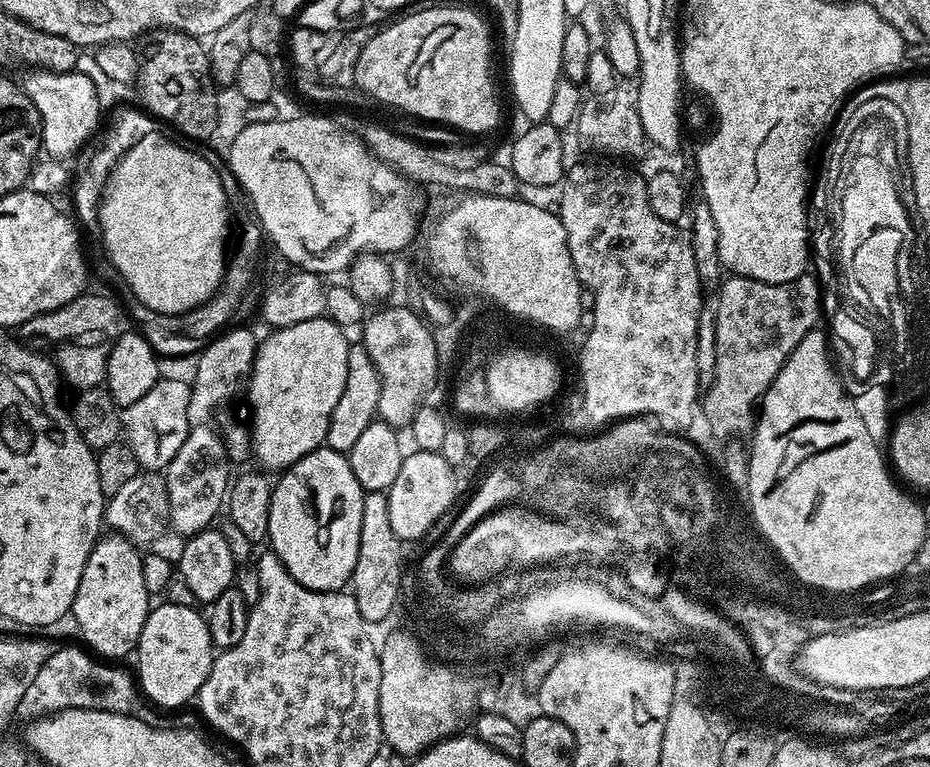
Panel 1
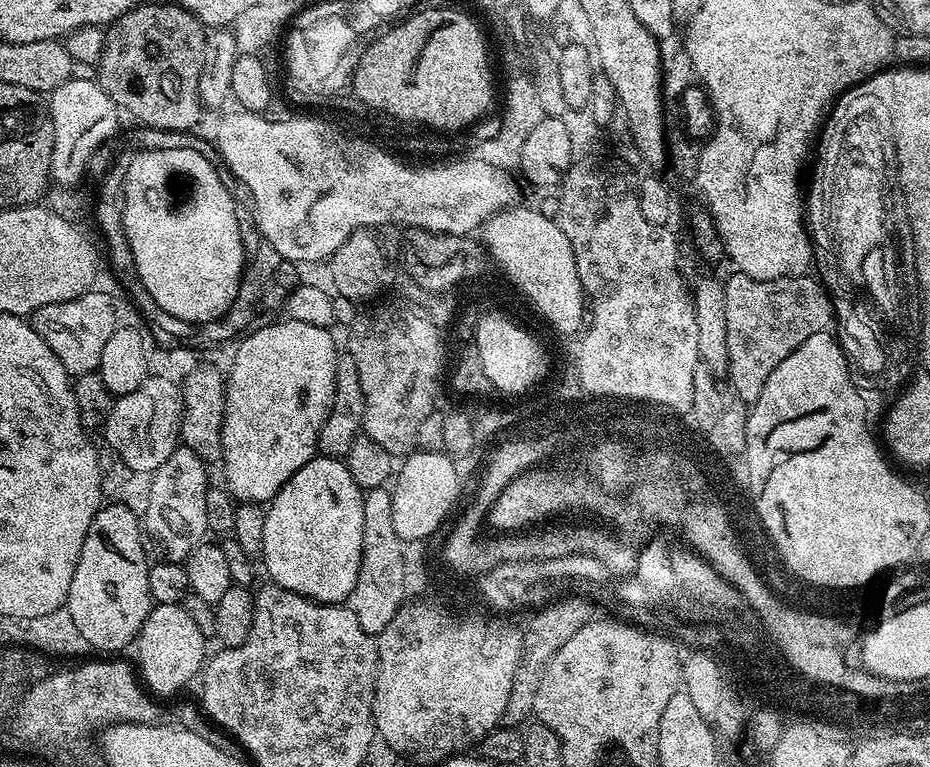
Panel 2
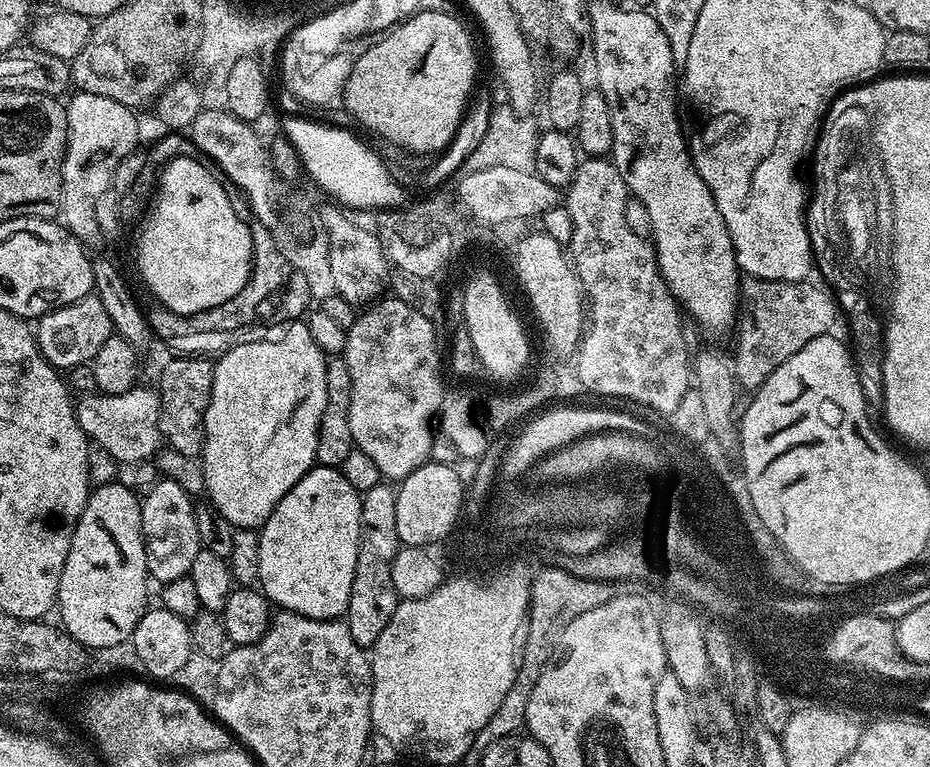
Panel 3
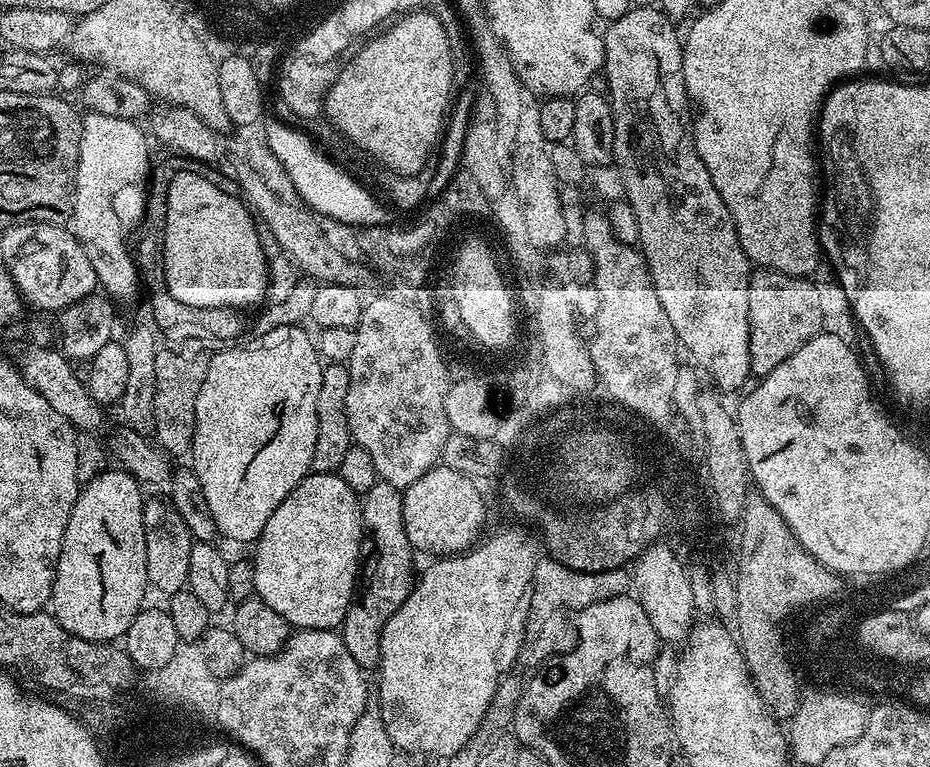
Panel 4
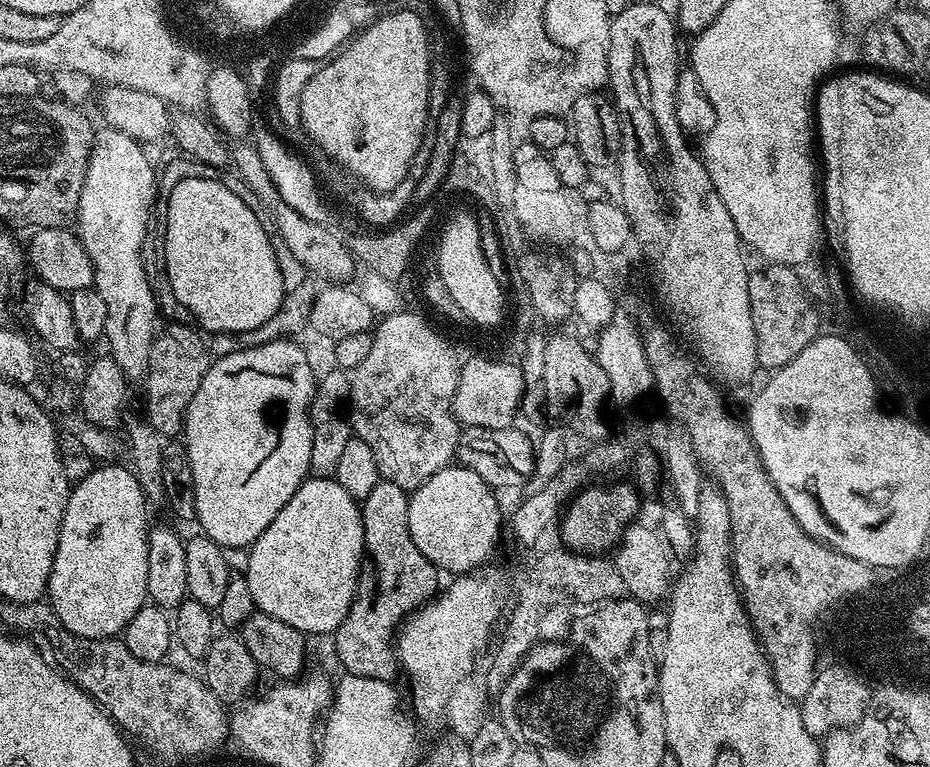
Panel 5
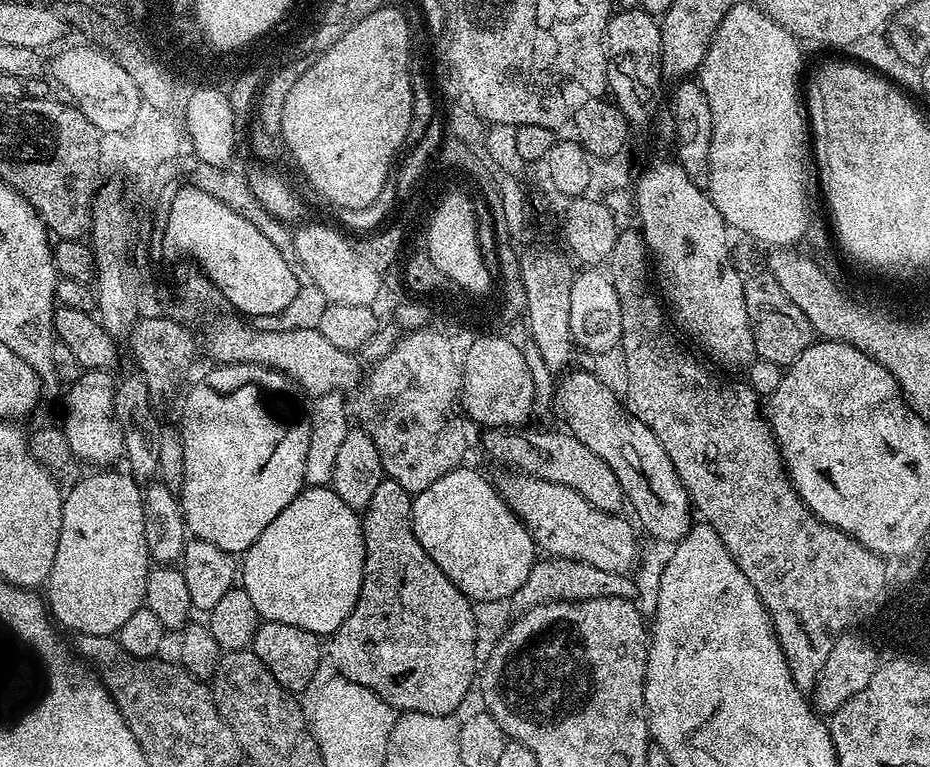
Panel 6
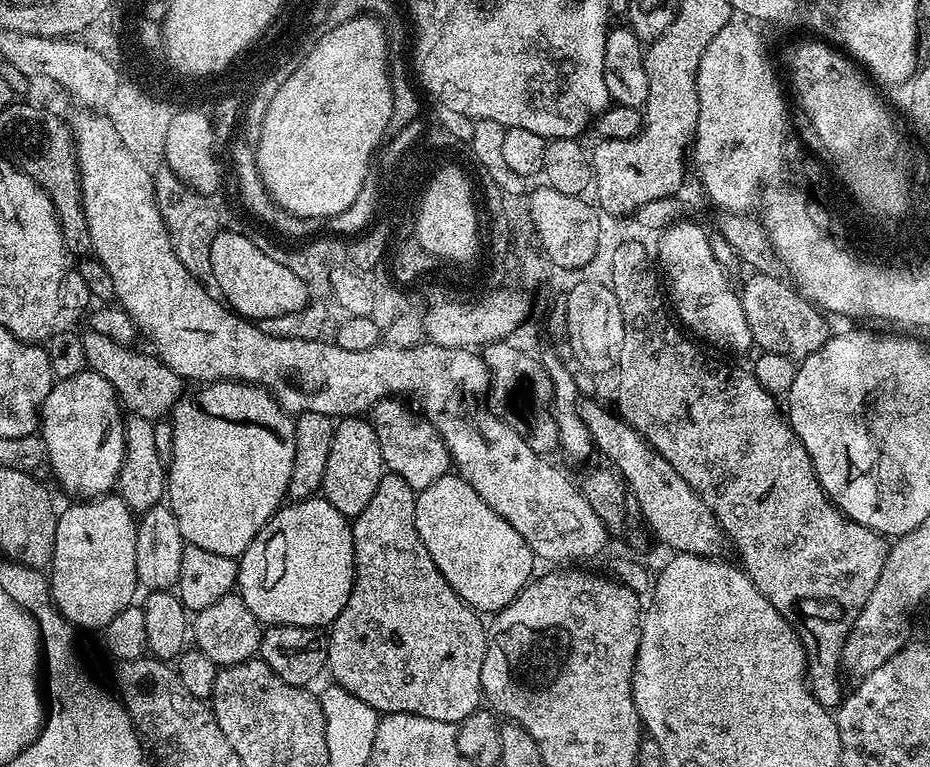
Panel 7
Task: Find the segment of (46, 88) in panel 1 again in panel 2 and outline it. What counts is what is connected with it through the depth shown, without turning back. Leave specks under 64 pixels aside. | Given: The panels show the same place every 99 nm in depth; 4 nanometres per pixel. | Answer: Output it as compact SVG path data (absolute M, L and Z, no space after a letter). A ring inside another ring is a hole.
M95 79L67 80L50 94L46 107L54 126L54 150L50 158L51 179L57 185L76 186L84 176L96 148L100 148L116 132L122 112Z

